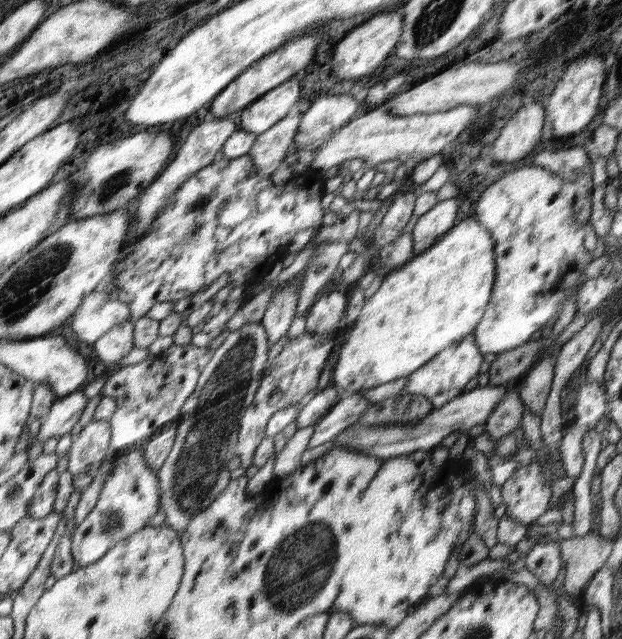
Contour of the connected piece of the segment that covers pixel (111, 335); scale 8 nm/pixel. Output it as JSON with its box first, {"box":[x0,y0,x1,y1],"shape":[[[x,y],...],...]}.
{"box":[94,320,135,370],"shape":[[[128,320],[114,327],[112,331],[108,331],[94,344],[98,357],[102,362],[108,363],[108,366],[111,365],[111,370],[118,368],[118,361],[135,348],[133,344],[134,326],[134,322]]]}

